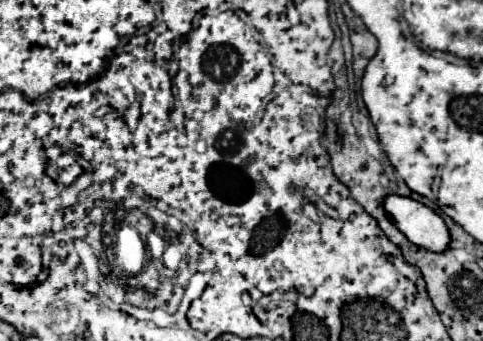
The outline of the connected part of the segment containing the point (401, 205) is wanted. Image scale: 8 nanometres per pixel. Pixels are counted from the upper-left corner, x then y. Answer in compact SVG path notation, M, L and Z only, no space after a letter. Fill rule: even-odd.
M391 194L385 198L385 210L393 218L395 226L415 246L431 252L445 252L449 248L449 228L443 218L425 204Z

